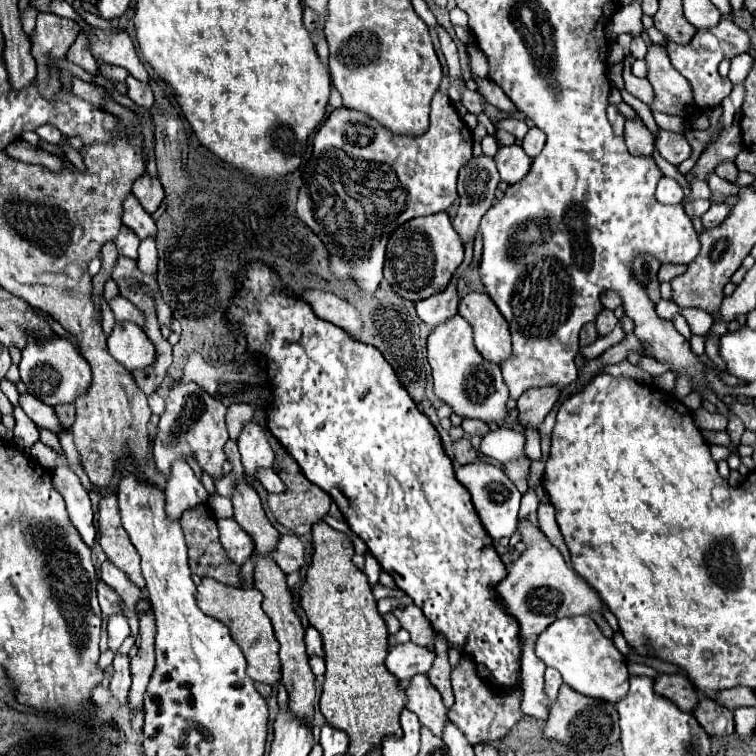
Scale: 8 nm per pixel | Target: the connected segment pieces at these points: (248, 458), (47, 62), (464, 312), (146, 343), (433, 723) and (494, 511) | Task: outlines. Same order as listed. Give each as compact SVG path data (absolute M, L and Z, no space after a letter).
M249 422L243 428L237 444L239 444L241 464L243 464L243 474L245 476L255 478L259 468L271 468L273 466L275 454L273 454L271 446L269 446L265 428L261 428L259 424Z
M39 12L31 34L31 54L37 60L37 88L45 100L53 100L61 88L55 60L63 58L80 33L75 20Z
M471 292L459 302L459 314L471 324L477 352L495 364L511 356L511 336L495 302L483 292Z
M117 322L113 326L111 336L107 338L107 350L129 372L153 366L157 360L153 342L137 324L131 322Z
M425 674L413 676L407 692L407 710L415 712L419 722L427 726L435 736L443 736L443 728L447 724L447 708L443 706L441 694L427 680Z
M483 460L465 464L455 474L457 474L457 480L469 490L469 494L473 498L475 512L477 512L483 528L487 530L487 534L493 540L511 536L517 528L517 512L519 512L519 502L521 502L521 492L517 490L517 486L497 466L487 464Z

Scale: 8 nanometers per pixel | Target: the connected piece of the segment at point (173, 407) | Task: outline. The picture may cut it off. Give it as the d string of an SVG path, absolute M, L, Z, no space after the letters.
M183 384L183 388L171 388L165 396L165 412L159 420L159 430L153 440L153 458L157 470L167 478L175 460L193 456L197 464L207 472L213 480L223 476L223 462L227 460L223 446L229 440L225 428L225 414L227 406L219 404L213 396L207 396L203 388L195 384Z

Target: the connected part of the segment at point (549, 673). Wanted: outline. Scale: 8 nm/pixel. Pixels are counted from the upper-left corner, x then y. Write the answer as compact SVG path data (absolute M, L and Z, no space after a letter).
M547 668L545 670L545 694L547 694L549 702L555 702L557 690L559 690L561 684L563 684L563 680L561 680L559 672L555 668Z

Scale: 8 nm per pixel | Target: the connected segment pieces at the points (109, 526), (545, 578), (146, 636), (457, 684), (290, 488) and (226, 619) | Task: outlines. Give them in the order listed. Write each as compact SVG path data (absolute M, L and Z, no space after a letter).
M105 496L99 504L99 544L105 550L107 558L119 570L123 570L135 586L143 590L145 580L139 568L139 554L135 552L131 540L127 540L127 532L121 526L121 516L115 496Z
M525 520L519 524L519 532L527 550L507 568L507 576L497 586L497 594L501 596L505 610L517 620L521 642L531 636L539 636L557 618L601 612L601 598L597 592L571 570L561 552L537 526Z
M151 610L147 614L141 616L139 620L141 624L141 632L137 638L137 648L139 654L135 658L131 658L131 692L129 692L129 704L133 710L133 718L141 712L141 704L143 704L143 694L145 688L149 684L153 666L155 666L155 652L153 652L153 638L155 638L155 622L151 622Z
M463 656L461 662L451 670L451 682L455 692L455 704L449 710L449 720L465 734L469 744L479 744L481 740L499 740L503 738L521 718L521 688L509 692L493 692L493 688L477 674L475 662L471 656Z
M283 454L281 458L275 460L275 470L279 472L279 476L283 476L283 482L287 484L287 492L281 492L281 494L269 494L267 502L269 502L269 510L275 514L275 518L287 526L291 532L295 532L297 536L303 536L307 532L311 532L311 526L317 524L327 512L329 512L329 506L331 506L331 498L329 494L325 494L321 488L317 488L315 484L311 484L299 470L297 462L289 456L289 454Z
M203 578L203 582L197 586L197 606L219 618L229 630L233 640L239 644L241 652L247 658L247 676L251 676L255 682L265 682L265 684L275 684L281 678L281 664L279 664L279 642L273 634L273 626L269 616L263 612L261 608L261 592L255 588L243 590L243 588L235 588L229 584L221 584L215 582L211 578Z

